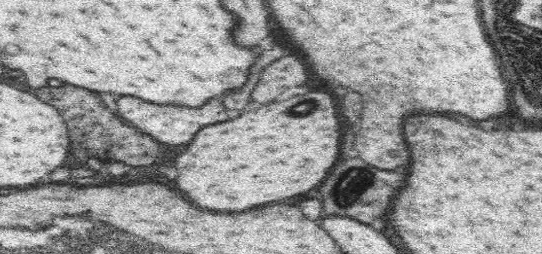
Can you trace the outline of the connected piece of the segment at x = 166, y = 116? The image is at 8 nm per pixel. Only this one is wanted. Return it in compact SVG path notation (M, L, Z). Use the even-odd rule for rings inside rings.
M118 97L118 117L125 121L127 125L134 125L138 127L138 132L146 133L150 135L154 141L162 143L162 145L172 145L172 147L178 147L178 145L186 145L192 135L202 129L204 125L212 125L212 123L218 123L218 121L226 121L228 115L226 115L226 109L224 105L218 101L218 99L212 99L208 101L206 105L198 107L198 109L188 109L188 107L158 107L158 105L152 105L152 103L146 103L138 97Z

